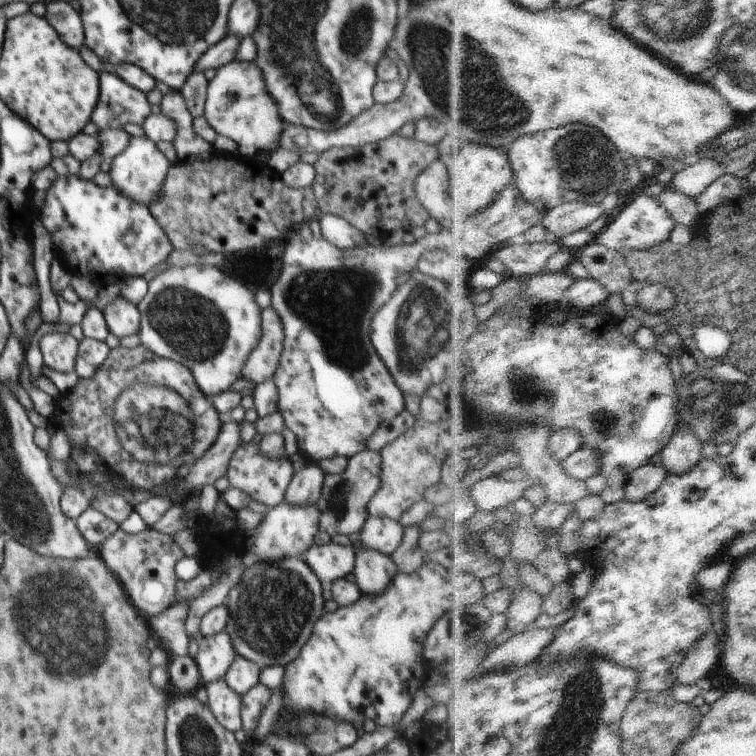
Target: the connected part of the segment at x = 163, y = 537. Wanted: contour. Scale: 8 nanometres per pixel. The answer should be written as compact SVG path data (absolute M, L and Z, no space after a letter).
M150 527L137 534L127 533L120 528L97 549L104 564L120 580L134 608L140 610L140 616L157 616L178 602L176 582L179 578L176 576L175 565L186 555L168 534Z

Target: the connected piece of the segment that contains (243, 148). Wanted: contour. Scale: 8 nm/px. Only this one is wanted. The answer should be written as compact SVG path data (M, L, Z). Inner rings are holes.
M234 60L217 69L216 75L208 83L204 118L216 134L236 142L240 155L255 157L260 152L273 153L280 148L285 123L274 96L270 96L266 90L266 80L256 62Z

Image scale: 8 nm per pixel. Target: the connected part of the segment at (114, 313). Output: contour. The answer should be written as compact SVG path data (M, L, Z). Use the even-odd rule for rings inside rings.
M121 296L108 304L102 314L109 332L119 339L134 336L140 330L141 314L138 307Z

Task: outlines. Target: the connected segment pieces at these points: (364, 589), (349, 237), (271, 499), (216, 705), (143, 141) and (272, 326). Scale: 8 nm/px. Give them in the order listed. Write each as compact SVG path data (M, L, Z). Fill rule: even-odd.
M356 536L352 538L352 543L356 554L353 573L358 588L362 594L368 596L382 594L398 576L397 566L392 557L370 550L370 548L364 548L357 542Z
M325 214L319 222L322 236L338 248L356 248L367 244L367 235L338 215Z
M246 444L239 446L228 462L226 478L230 486L238 488L250 496L250 498L266 504L269 508L275 507L284 501L284 496L288 485L290 484L294 468L289 458L266 458L256 444Z
M226 678L214 680L206 684L208 693L208 708L216 720L230 732L234 733L236 730L242 728L241 720L241 706L242 696L236 694L228 684Z
M133 136L130 138L130 144L124 152L120 152L113 159L110 167L110 180L112 186L122 193L122 196L134 200L134 204L150 206L150 202L156 202L158 194L162 192L164 180L172 162L168 161L166 156L156 147L148 137Z
M271 306L261 309L261 327L262 334L260 340L256 344L256 348L250 352L250 356L248 356L248 360L246 360L246 364L242 368L242 378L254 382L255 386L256 384L266 382L266 380L273 380L283 349L282 321L276 314L276 310Z

